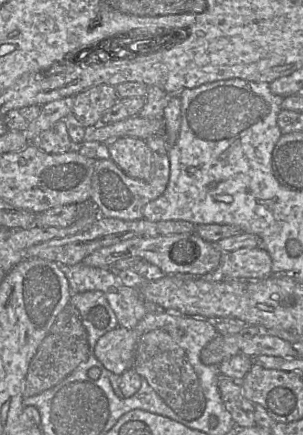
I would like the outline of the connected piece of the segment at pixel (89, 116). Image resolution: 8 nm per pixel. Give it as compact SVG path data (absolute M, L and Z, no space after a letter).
M101 84L76 94L71 116L83 127L92 129L100 124L103 114L118 100L116 88Z

